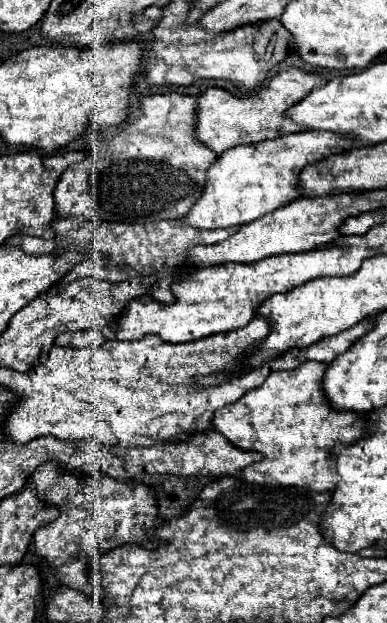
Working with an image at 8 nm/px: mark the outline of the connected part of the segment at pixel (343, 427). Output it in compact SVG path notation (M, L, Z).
M304 362L296 370L270 374L266 382L246 392L238 402L214 412L212 428L218 430L236 448L260 452L262 460L238 472L238 478L256 486L294 486L314 492L332 492L338 484L338 472L330 460L334 444L352 444L362 438L364 414L338 412L322 394L322 376L326 364Z

